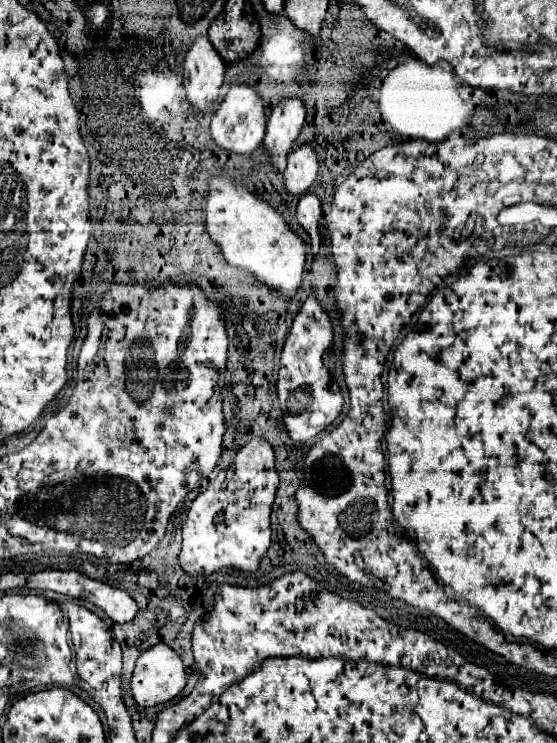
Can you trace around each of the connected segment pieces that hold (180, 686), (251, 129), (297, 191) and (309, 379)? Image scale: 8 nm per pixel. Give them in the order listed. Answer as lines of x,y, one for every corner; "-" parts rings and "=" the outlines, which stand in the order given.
156,644
140,654
132,674
134,700
148,708
178,696
186,686
186,670
180,656
166,644
=
232,86
226,98
222,100
220,108
212,116
210,134
216,146
220,146
222,150
250,156
262,144
266,134
266,116
264,116
264,104
260,96
248,86
=
300,146
288,156
288,168
284,172
284,184
290,196
302,196
308,192
318,174
318,160
310,146
=
310,296
292,322
290,334
280,354
280,370
276,380
284,424
288,436
294,442
306,442
314,438
318,432
330,426
342,412
342,392
338,384
330,378
328,368
324,366
324,354
328,352
328,346
332,346
332,324
326,312
316,302
316,298

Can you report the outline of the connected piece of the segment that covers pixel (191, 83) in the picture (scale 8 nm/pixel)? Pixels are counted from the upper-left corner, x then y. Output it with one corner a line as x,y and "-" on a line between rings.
204,34
194,40
184,60
184,88
192,108
200,114
208,114
218,100
222,82
224,62

